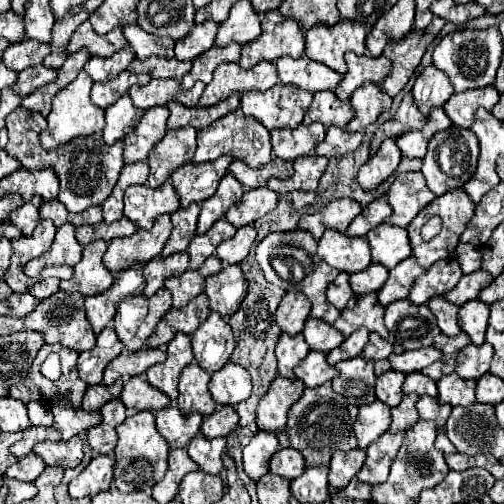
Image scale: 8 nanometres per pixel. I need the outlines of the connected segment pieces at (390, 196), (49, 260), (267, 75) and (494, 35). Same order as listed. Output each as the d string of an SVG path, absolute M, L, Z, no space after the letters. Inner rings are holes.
M421 172L397 174L393 186L387 192L387 200L393 208L389 224L407 228L407 224L417 216L417 212L433 198L435 194L427 188Z
M63 224L63 228L57 230L53 246L45 256L39 256L35 260L29 260L23 268L27 276L39 276L45 266L75 266L81 260L81 246L75 240L75 226Z
M259 62L253 68L239 68L237 64L223 64L213 72L213 80L207 84L199 106L209 108L233 92L249 92L249 90L269 90L271 86L279 84L277 68L271 62Z
M497 26L487 30L457 30L439 40L439 44L433 50L433 66L449 76L455 92L463 92L493 84L501 56L503 40L499 36Z

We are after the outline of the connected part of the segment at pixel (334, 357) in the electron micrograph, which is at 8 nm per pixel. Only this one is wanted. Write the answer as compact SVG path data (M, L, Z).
M367 328L355 330L349 338L345 338L345 342L343 342L341 346L337 346L335 350L331 350L331 352L327 354L327 362L329 362L331 366L335 366L337 362L343 362L343 360L361 356L361 354L363 354L363 348L365 348L365 344L367 344L367 336L369 336Z

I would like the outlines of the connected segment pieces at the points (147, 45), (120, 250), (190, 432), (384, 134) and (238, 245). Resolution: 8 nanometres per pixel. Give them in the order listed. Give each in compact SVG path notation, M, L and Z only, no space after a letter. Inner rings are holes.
M125 26L123 34L125 34L129 46L135 50L135 58L139 58L139 60L145 60L149 56L163 56L163 58L173 56L175 42L171 38L163 38L163 44L159 44L157 36L143 32L139 26Z
M169 216L155 218L151 230L137 230L129 238L115 238L109 242L109 248L103 256L103 264L113 274L131 268L135 262L149 262L157 254L161 254L167 238L171 234Z
M175 406L163 408L155 414L157 430L163 434L163 438L169 442L171 448L185 448L189 440L201 430L201 420L203 416L199 416L197 412L195 416L185 418Z
M407 94L403 98L397 114L377 128L377 132L375 132L373 140L371 140L371 156L377 154L377 150L383 144L383 140L399 138L405 132L413 132L413 130L423 128L423 124L425 124L425 116L415 108L415 102L413 102L411 94Z
M241 226L231 240L225 240L217 248L217 258L223 264L239 264L251 250L257 232L253 226Z

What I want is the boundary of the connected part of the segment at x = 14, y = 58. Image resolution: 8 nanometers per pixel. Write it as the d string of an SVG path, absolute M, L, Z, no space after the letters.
M25 38L17 44L11 44L5 54L3 54L3 64L13 70L13 72L21 72L23 68L29 66L37 66L43 62L43 56L47 56L49 52L49 44L39 44L31 38Z

